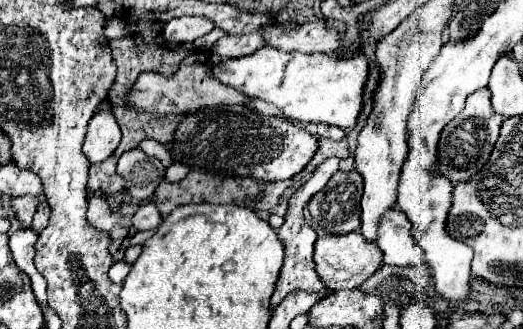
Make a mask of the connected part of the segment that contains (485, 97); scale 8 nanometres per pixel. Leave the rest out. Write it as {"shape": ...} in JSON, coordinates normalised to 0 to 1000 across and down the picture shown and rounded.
{"shape":[[[916,271],[904,289],[893,295],[889,331],[847,392],[839,422],[839,526],[870,550],[893,550],[893,538],[904,538],[924,514],[924,502],[935,489],[939,453],[954,416],[954,386],[962,374],[962,350],[946,343],[939,325],[939,277]]]}

